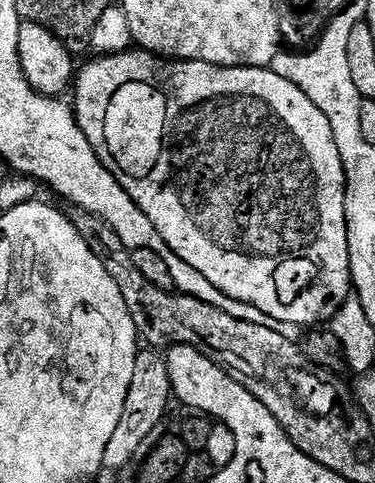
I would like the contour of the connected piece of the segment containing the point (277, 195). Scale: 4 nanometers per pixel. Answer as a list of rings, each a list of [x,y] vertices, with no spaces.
[[[146,51],[109,53],[96,56],[95,59],[96,61],[89,62],[84,69],[82,66],[73,81],[73,93],[75,89],[75,101],[73,100],[75,121],[81,127],[85,139],[89,141],[93,147],[93,151],[101,159],[104,167],[115,176],[117,183],[121,183],[121,187],[125,187],[129,199],[133,199],[133,203],[137,203],[137,207],[141,207],[141,211],[145,211],[145,215],[149,215],[149,223],[153,223],[153,227],[157,227],[157,235],[161,235],[161,239],[165,239],[167,246],[170,247],[180,259],[185,263],[189,263],[189,265],[193,267],[194,270],[199,271],[201,275],[205,275],[205,279],[209,279],[209,283],[213,283],[213,287],[217,287],[225,295],[229,295],[241,303],[249,303],[253,307],[257,307],[258,311],[271,316],[273,319],[280,320],[283,323],[293,323],[302,327],[315,327],[320,323],[330,322],[331,316],[346,303],[347,298],[352,296],[353,293],[351,264],[349,263],[349,241],[347,239],[347,220],[345,219],[347,176],[343,170],[341,155],[337,151],[337,143],[333,139],[333,129],[329,127],[329,119],[325,119],[325,115],[319,110],[317,103],[313,103],[313,99],[309,99],[309,95],[305,95],[305,91],[301,91],[301,87],[289,83],[289,79],[281,79],[281,75],[274,73],[270,67],[260,67],[258,65],[214,65],[209,61],[164,59]]]

